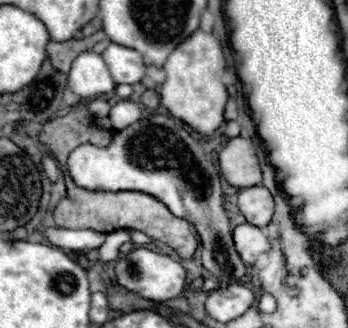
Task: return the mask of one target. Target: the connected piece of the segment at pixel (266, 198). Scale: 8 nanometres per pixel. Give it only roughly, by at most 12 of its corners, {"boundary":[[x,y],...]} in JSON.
{"boundary":[[264,186],[242,188],[238,208],[250,224],[272,220],[274,200]]}

